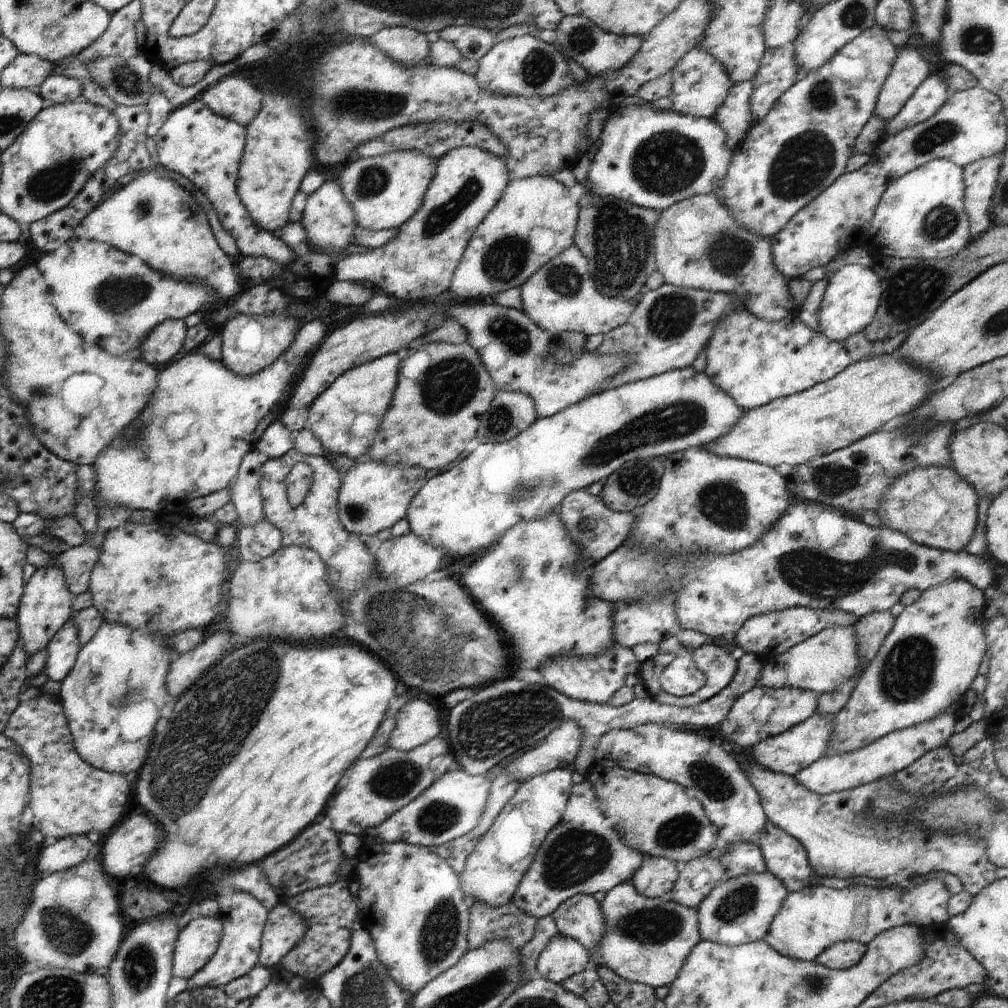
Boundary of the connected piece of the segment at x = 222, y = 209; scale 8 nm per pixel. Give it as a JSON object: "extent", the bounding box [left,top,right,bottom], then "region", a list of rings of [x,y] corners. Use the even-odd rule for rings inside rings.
{"extent":[153,100,292,265],"region":[[[201,100],[190,102],[174,108],[153,137],[158,151],[156,161],[208,198],[223,229],[236,241],[238,258],[268,257],[279,265],[291,263],[292,249],[270,231],[257,227],[238,196],[236,185],[246,135],[246,127],[212,112]]]}

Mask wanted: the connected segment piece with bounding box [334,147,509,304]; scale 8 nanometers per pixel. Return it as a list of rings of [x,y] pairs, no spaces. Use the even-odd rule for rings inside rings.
[[[460,147],[451,150],[437,160],[435,175],[426,189],[422,206],[397,228],[396,236],[380,248],[342,257],[337,264],[334,264],[336,280],[350,282],[366,280],[378,284],[378,288],[382,288],[386,294],[397,299],[424,304],[432,302],[433,298],[450,290],[453,274],[463,257],[468,241],[477,226],[502,198],[508,183],[509,178],[503,158],[494,156],[480,147]]]

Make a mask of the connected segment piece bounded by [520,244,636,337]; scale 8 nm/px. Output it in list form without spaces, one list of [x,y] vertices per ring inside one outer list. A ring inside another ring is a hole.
[[[575,244],[541,266],[520,290],[523,311],[536,326],[554,337],[558,337],[561,332],[582,333],[586,336],[606,334],[628,322],[636,306],[636,300],[609,297],[596,288],[588,272],[588,259]]]

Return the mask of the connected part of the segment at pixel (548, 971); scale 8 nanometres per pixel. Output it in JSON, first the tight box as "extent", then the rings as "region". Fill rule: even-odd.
{"extent":[535,933,591,983],"region":[[[558,933],[541,950],[535,974],[536,977],[560,983],[590,968],[591,962],[587,948],[577,940]]]}

